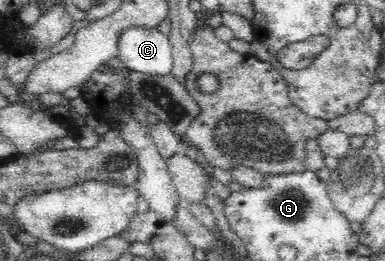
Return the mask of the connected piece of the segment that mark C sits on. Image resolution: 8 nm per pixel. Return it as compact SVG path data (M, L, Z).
M131 26L120 34L119 58L126 69L160 76L173 68L173 53L169 36L157 29Z

